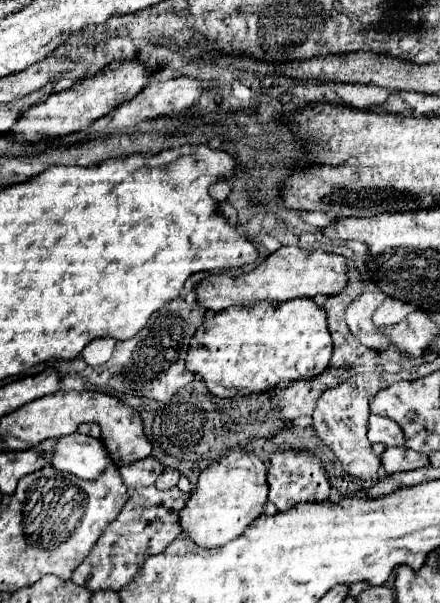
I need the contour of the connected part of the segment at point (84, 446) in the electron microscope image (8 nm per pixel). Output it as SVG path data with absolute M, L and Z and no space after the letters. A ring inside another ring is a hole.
M71 433L57 439L51 463L59 471L73 473L81 479L97 479L111 459L101 439Z

